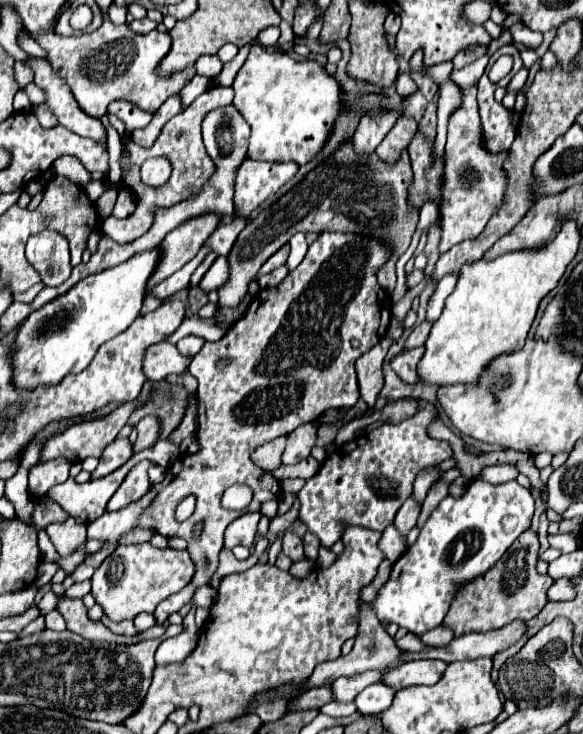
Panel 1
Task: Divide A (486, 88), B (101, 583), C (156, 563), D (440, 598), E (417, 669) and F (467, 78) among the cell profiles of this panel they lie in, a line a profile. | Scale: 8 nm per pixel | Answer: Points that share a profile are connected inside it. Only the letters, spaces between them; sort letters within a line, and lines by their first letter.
A
B C
D
E
F

